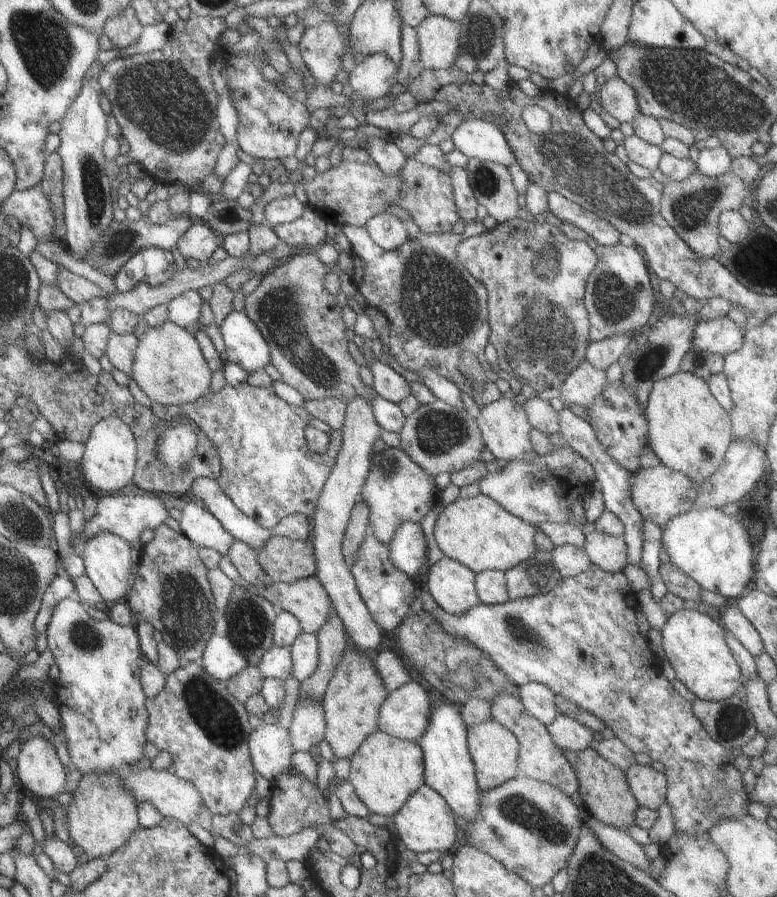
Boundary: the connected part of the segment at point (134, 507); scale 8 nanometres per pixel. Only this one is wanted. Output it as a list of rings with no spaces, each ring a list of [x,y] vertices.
[[[100,494],[95,502],[95,512],[91,514],[91,518],[84,518],[83,529],[77,535],[89,540],[99,532],[108,532],[131,543],[138,540],[143,530],[155,530],[157,526],[162,526],[167,520],[167,511],[159,498],[149,494],[133,494],[133,496]]]

